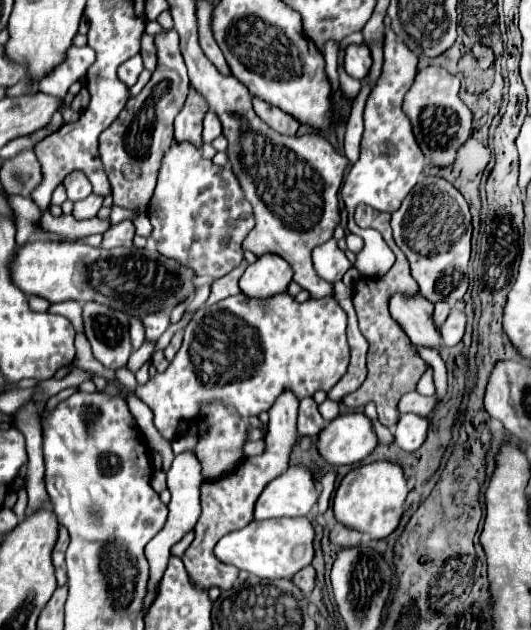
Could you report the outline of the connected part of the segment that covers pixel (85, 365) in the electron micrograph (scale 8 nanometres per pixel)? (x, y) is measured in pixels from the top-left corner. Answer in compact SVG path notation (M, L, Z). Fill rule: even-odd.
M79 323L79 327L77 327L77 345L75 345L75 349L77 349L77 355L75 355L75 361L73 361L73 365L75 367L81 367L81 369L89 369L89 371L95 371L98 376L104 378L116 378L113 375L113 371L111 369L107 369L107 367L103 367L95 357L93 357L93 353L91 353L91 345L85 341L85 335L83 335L83 327L81 327L83 323Z

